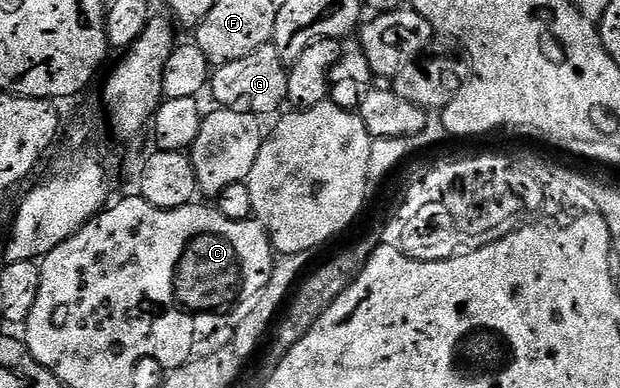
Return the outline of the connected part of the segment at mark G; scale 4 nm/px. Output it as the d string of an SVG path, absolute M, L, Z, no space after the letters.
M272 44L255 48L243 60L231 60L227 64L216 67L211 74L211 94L222 110L247 112L258 116L273 114L281 105L286 105L289 93L289 71L287 64L279 56Z

